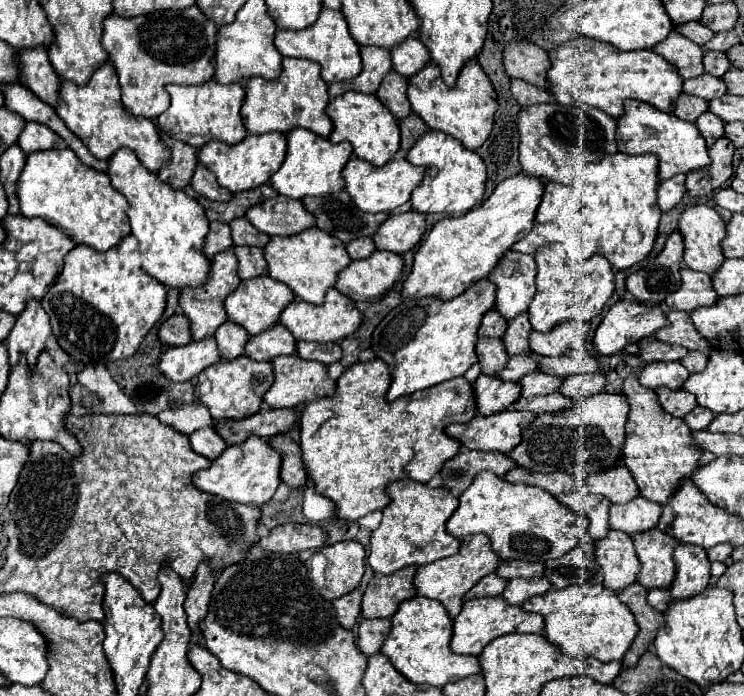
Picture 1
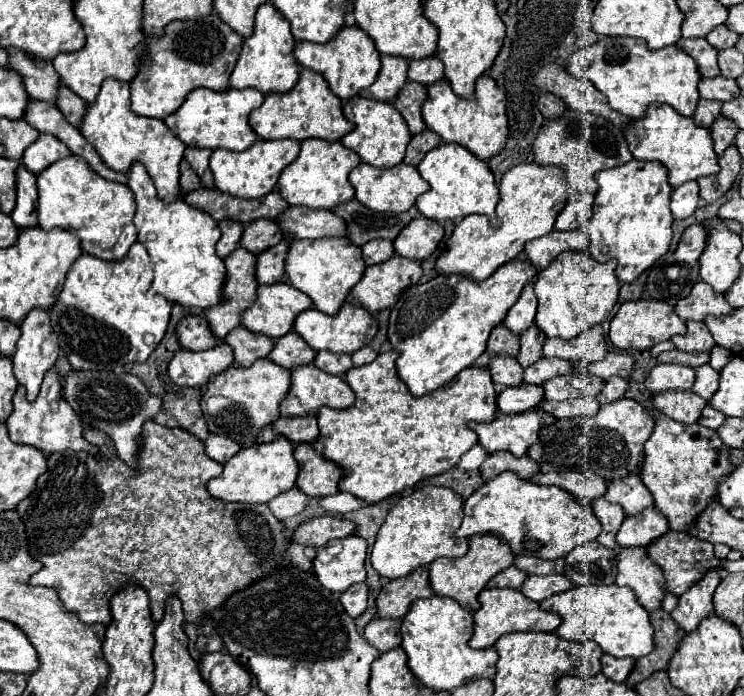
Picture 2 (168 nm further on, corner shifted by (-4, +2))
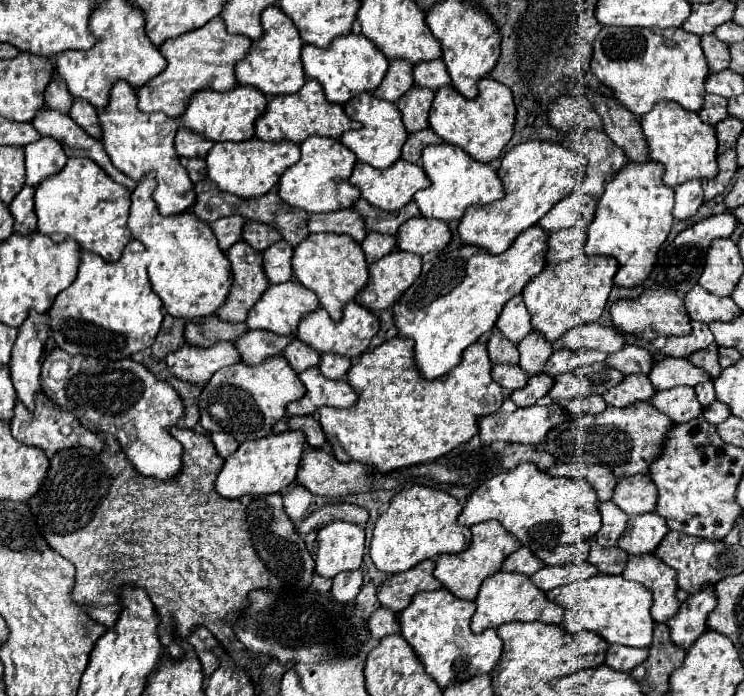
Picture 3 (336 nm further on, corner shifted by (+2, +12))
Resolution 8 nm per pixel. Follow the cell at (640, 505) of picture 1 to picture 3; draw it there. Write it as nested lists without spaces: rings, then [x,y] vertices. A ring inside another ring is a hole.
[[[651,512],[647,516],[635,516],[627,524],[627,532],[619,538],[619,548],[633,556],[653,554],[667,532],[669,528],[659,514]]]

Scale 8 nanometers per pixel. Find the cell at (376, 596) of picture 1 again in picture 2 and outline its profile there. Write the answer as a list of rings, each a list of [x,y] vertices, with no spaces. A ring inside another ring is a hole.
[[[423,568],[413,570],[411,574],[389,580],[383,584],[379,596],[375,598],[379,618],[403,618],[409,612],[409,606],[417,598],[431,598],[435,592],[429,586],[429,572]]]

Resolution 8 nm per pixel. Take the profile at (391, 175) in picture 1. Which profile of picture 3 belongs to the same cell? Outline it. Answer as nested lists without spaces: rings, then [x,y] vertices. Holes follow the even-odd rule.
[[[397,160],[391,168],[387,170],[377,170],[369,164],[361,164],[357,162],[355,168],[353,168],[353,174],[351,174],[351,180],[349,180],[355,188],[359,188],[361,192],[361,198],[365,198],[369,204],[381,208],[381,210],[399,210],[403,208],[405,204],[409,204],[413,200],[413,194],[421,188],[427,188],[431,184],[431,180],[427,178],[425,170],[419,166],[419,164],[407,164],[405,160]]]

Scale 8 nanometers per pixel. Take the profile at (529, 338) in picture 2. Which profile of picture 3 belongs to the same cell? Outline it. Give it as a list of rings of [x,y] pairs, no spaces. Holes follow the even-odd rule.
[[[531,332],[527,336],[527,340],[523,340],[517,346],[521,360],[519,360],[519,368],[527,374],[527,376],[537,376],[543,372],[543,364],[549,360],[549,356],[553,354],[553,346],[551,342],[543,340],[543,336],[539,336],[539,332]]]

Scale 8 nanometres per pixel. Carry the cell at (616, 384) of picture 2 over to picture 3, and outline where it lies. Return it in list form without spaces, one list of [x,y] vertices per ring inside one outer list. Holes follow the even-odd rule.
[[[631,374],[627,376],[627,380],[623,380],[623,384],[619,384],[619,388],[611,388],[611,392],[607,392],[603,398],[607,398],[607,404],[617,406],[617,408],[625,408],[631,406],[635,402],[647,402],[655,396],[655,388],[649,382],[647,376],[643,374]]]

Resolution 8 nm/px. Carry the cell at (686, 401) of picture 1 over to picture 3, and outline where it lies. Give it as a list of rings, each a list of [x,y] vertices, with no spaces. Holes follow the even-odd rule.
[[[675,386],[669,390],[659,390],[659,396],[651,402],[659,412],[667,414],[675,424],[685,424],[701,414],[699,402],[695,400],[695,390],[691,386]]]

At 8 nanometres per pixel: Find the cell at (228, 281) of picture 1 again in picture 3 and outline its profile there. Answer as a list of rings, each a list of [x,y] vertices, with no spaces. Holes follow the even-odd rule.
[[[241,240],[227,250],[227,258],[233,268],[233,286],[217,316],[225,322],[245,322],[251,306],[269,288],[269,278],[263,270],[263,254]]]

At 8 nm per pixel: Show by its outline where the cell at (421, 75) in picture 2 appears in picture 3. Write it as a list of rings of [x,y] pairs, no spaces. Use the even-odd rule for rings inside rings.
[[[431,60],[427,64],[413,66],[413,76],[415,76],[417,86],[423,86],[423,88],[429,88],[429,90],[437,90],[441,86],[451,84],[447,68],[441,60]]]

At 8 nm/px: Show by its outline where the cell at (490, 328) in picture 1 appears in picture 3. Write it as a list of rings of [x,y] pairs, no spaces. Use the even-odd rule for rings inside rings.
[[[499,330],[487,340],[487,350],[489,358],[493,364],[517,364],[519,362],[519,352],[517,346],[511,344]]]

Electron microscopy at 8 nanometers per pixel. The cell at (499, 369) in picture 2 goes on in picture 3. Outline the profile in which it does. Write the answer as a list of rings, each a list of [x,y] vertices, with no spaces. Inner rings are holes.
[[[495,364],[491,376],[495,378],[495,382],[499,382],[505,390],[515,392],[519,388],[527,386],[527,374],[519,368],[519,366],[511,366],[511,364]]]

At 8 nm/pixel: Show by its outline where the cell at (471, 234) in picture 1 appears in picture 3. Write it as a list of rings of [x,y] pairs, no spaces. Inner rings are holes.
[[[529,140],[511,148],[503,156],[501,168],[497,170],[501,182],[505,184],[505,198],[487,206],[467,208],[463,220],[459,222],[461,240],[465,244],[485,248],[491,254],[505,252],[523,230],[537,224],[559,200],[573,192],[577,176],[583,176],[585,170],[585,156],[575,154],[557,142]]]

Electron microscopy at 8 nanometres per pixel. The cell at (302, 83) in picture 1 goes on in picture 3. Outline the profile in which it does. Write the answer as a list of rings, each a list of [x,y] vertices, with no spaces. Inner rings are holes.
[[[307,80],[305,86],[299,90],[299,94],[289,96],[275,96],[269,100],[267,110],[263,118],[255,124],[255,136],[265,142],[295,142],[301,144],[307,140],[307,136],[327,136],[327,138],[339,138],[347,130],[361,128],[359,122],[347,118],[341,106],[327,104],[323,96],[323,86],[317,80]]]

